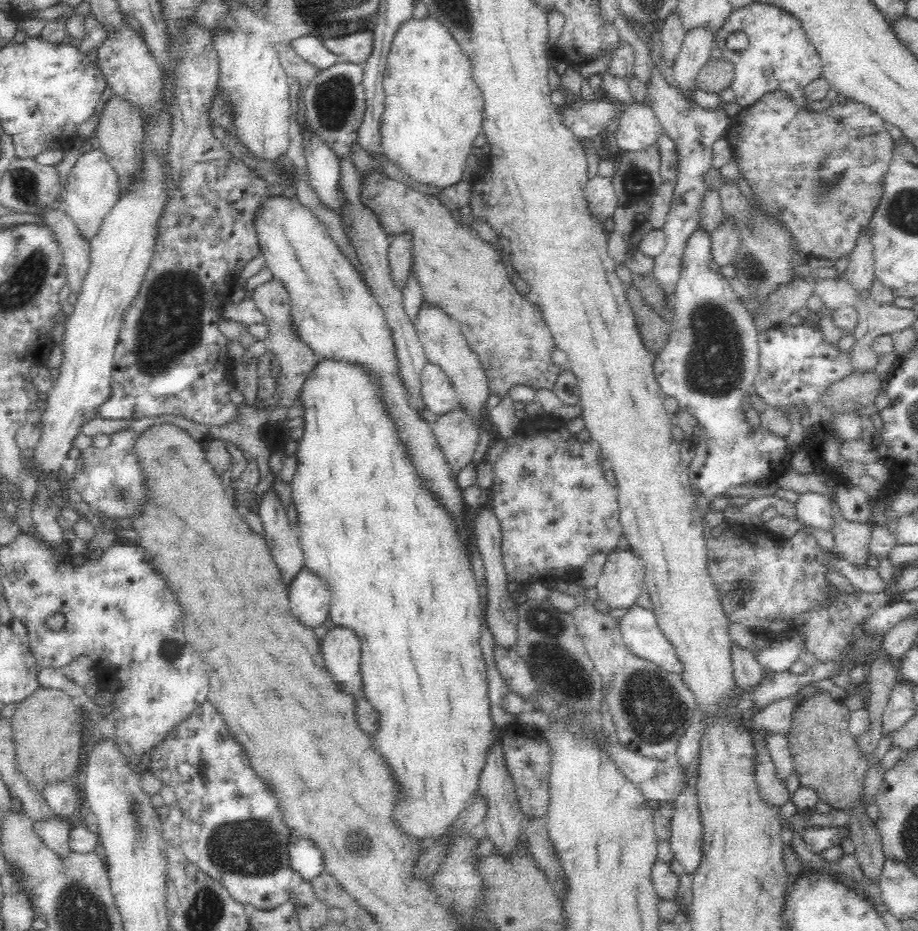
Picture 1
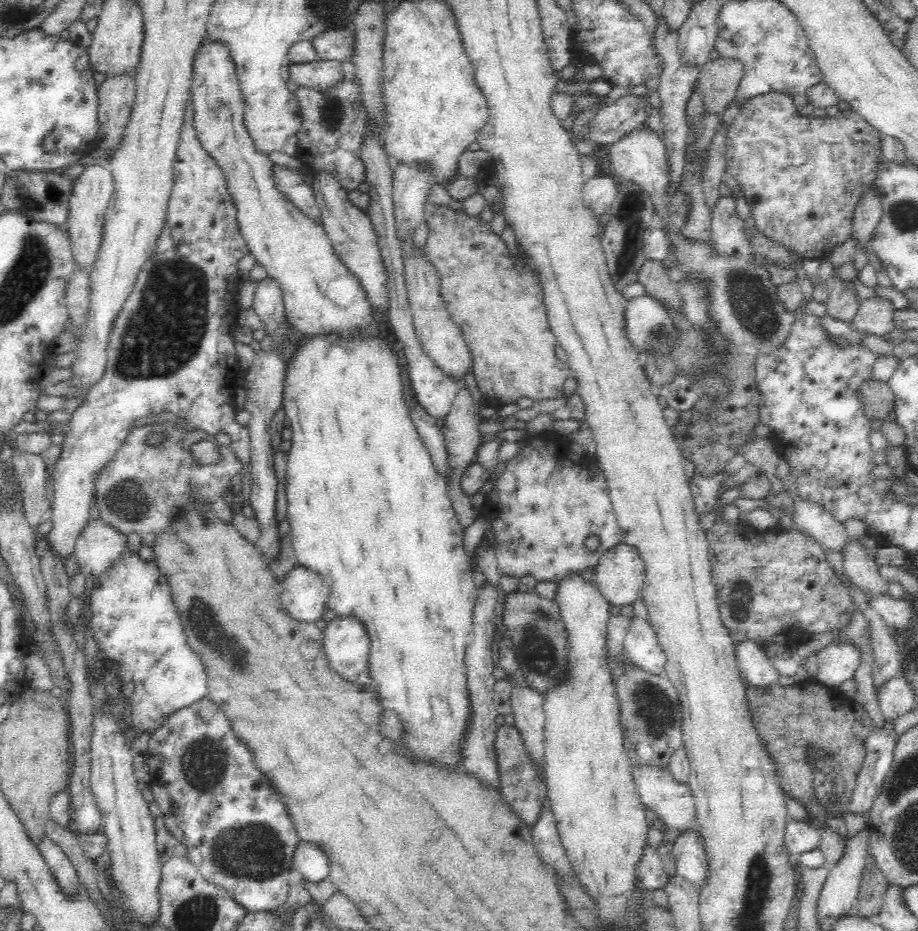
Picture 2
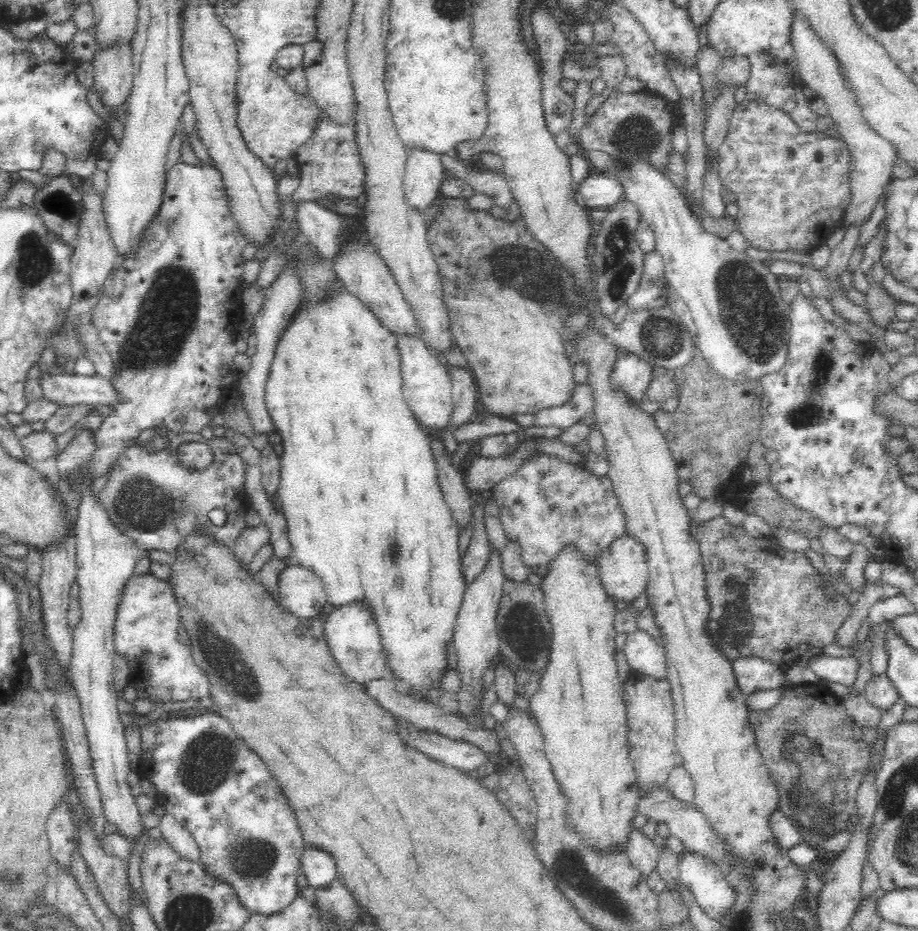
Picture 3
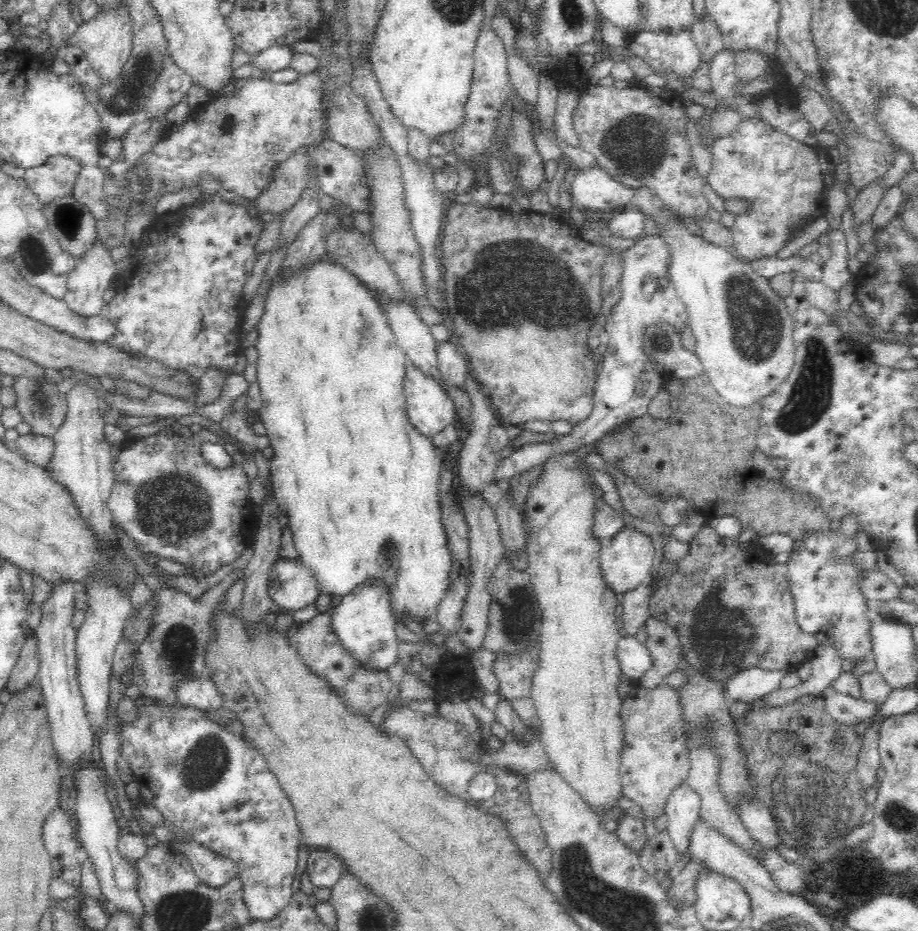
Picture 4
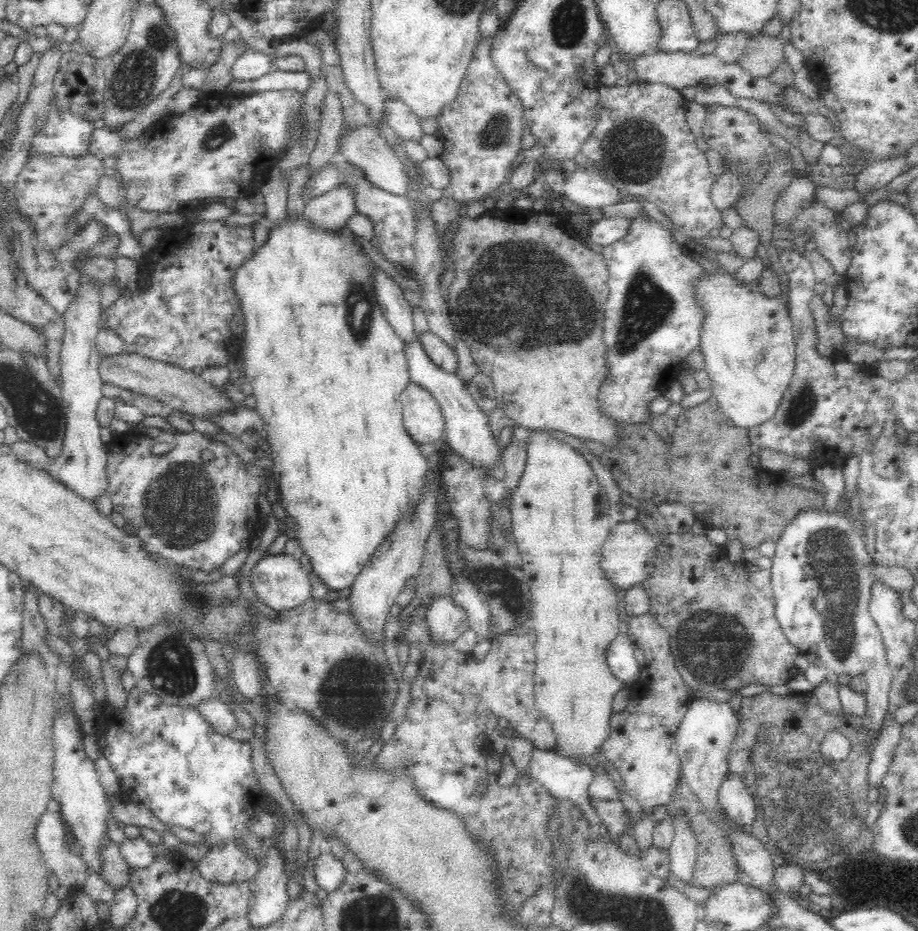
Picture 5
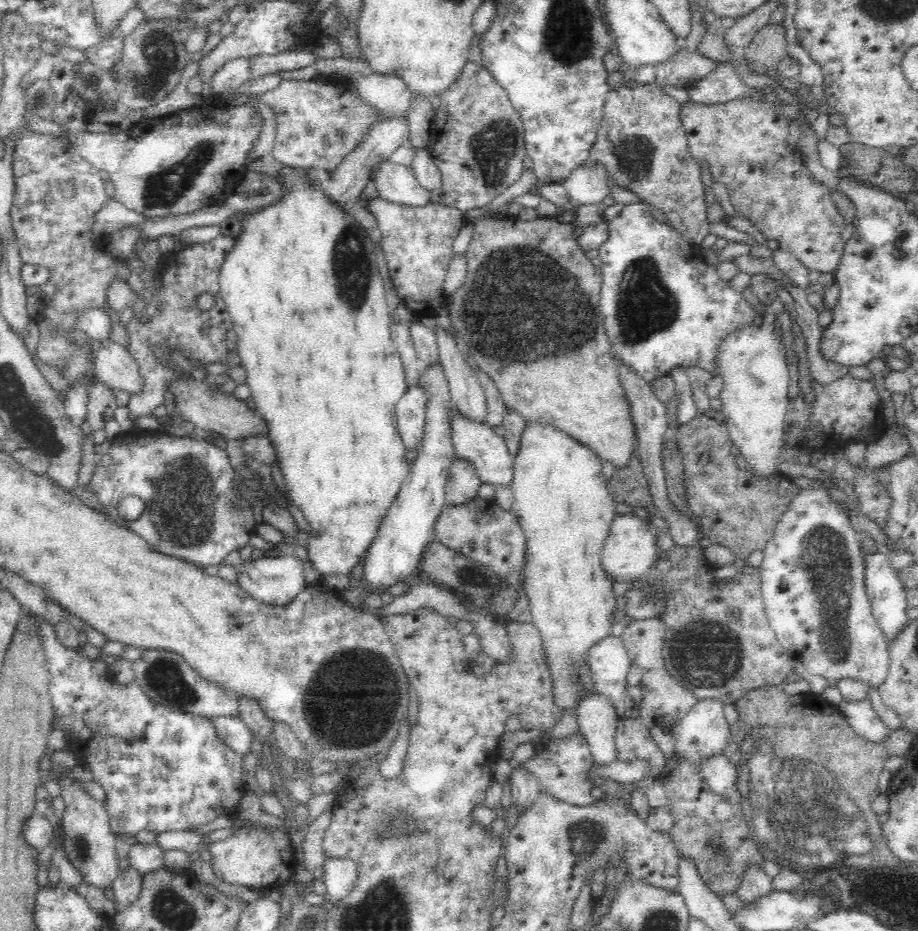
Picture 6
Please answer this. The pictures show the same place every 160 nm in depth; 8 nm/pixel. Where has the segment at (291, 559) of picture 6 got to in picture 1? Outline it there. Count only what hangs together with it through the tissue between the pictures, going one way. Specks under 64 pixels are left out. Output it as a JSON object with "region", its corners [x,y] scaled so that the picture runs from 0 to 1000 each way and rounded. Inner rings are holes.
{"region":[[[329,610],[314,629],[318,660],[336,675],[351,672],[357,664],[361,635],[337,610]]]}

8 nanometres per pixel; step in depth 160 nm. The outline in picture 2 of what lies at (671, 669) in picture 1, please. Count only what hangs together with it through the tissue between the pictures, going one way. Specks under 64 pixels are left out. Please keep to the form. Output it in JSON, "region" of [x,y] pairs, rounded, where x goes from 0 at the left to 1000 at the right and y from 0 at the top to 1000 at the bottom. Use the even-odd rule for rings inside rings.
{"region":[[[688,663],[685,667],[679,687],[679,699],[683,701],[685,710],[709,723],[724,723],[727,706],[706,663]]]}

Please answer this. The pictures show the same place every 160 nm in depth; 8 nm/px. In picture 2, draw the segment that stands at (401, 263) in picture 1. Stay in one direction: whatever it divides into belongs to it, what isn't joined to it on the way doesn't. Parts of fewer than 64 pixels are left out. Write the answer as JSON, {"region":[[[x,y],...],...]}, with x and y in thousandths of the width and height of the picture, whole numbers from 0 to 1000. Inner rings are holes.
{"region":[[[430,176],[427,208],[432,255],[438,265],[460,241],[461,223],[471,200],[471,188],[464,178]]]}

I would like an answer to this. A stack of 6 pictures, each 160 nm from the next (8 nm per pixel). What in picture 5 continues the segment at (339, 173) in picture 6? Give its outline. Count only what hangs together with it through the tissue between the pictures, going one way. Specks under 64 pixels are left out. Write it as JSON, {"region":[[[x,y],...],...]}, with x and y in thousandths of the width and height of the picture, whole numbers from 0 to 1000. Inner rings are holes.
{"region":[[[364,202],[331,219],[330,237],[340,247],[371,249],[379,246],[383,232],[389,230],[383,206],[378,202]]]}

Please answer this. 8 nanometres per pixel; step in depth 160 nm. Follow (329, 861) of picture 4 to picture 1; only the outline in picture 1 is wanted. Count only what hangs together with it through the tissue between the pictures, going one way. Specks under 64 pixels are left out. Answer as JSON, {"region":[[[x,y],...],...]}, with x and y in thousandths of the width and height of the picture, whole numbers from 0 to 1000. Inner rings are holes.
{"region":[[[315,898],[315,929],[319,936],[327,937],[329,943],[339,946],[352,932],[349,912],[340,902],[328,898]]]}

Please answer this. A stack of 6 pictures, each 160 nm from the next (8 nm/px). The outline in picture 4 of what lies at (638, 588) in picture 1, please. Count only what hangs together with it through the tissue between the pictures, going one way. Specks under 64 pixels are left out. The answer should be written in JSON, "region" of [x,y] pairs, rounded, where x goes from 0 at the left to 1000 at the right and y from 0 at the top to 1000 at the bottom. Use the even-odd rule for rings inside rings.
{"region":[[[681,566],[666,580],[655,584],[653,599],[658,624],[670,638],[680,638],[691,635],[698,628],[707,629],[710,625],[709,613],[712,608],[712,584],[710,578],[691,566]]]}

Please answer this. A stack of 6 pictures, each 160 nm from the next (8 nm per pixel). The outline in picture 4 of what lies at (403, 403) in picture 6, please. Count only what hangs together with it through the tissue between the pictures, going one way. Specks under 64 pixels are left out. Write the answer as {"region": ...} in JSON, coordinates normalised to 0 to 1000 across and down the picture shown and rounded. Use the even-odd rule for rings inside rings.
{"region":[[[443,388],[441,391],[439,420],[441,423],[444,449],[451,459],[460,464],[462,468],[473,468],[475,464],[484,462],[487,455],[497,451],[498,443],[496,440],[496,432],[488,424],[488,420],[481,414],[480,408],[460,397],[449,388]]]}

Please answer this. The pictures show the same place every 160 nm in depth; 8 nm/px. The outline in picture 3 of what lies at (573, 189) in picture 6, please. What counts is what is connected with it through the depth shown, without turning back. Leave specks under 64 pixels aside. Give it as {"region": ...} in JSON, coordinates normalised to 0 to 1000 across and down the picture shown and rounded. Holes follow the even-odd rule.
{"region":[[[644,186],[630,203],[633,217],[643,224],[662,224],[679,213],[678,199],[662,186]]]}

